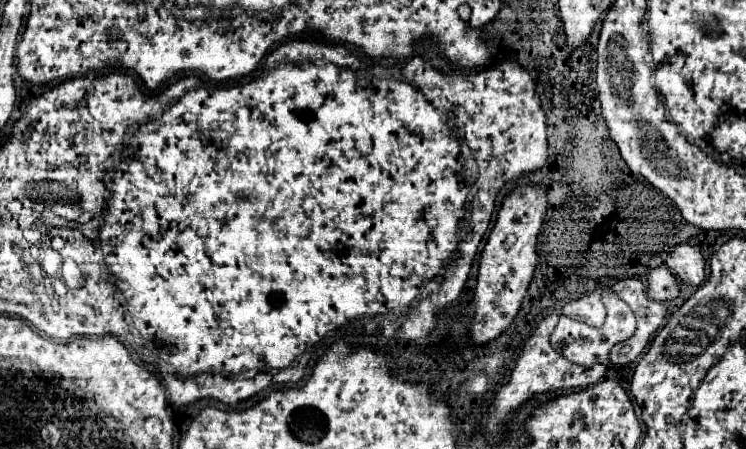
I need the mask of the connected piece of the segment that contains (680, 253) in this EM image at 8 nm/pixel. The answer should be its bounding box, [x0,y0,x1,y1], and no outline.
[666,245,706,285]

